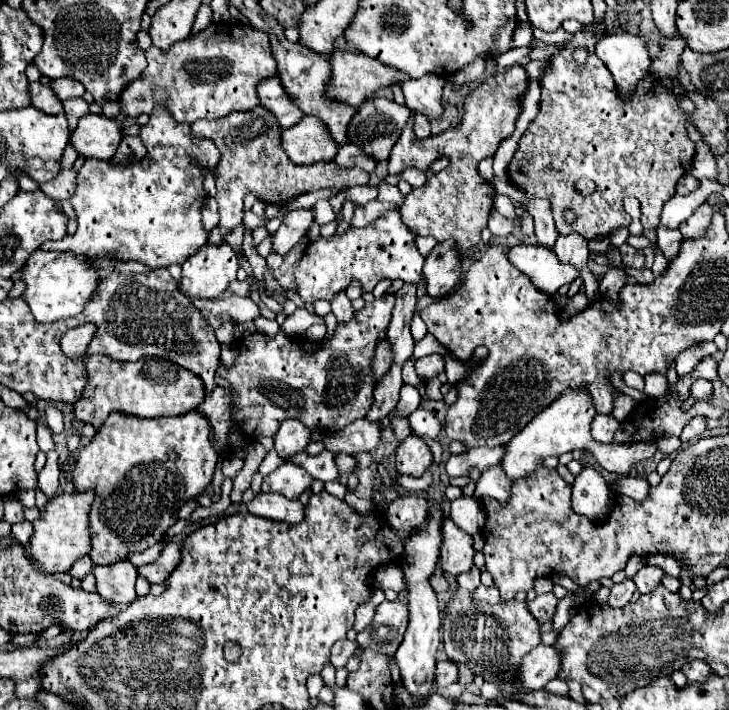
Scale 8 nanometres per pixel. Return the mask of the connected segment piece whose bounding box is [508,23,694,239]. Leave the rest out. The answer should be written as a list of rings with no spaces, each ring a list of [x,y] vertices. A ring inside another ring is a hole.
[[[604,23],[588,25],[588,31],[576,33],[576,45],[568,43],[566,49],[562,49],[558,55],[550,59],[550,67],[540,81],[542,85],[540,111],[536,119],[530,123],[528,131],[522,135],[518,151],[508,167],[508,177],[512,183],[526,187],[526,193],[530,197],[544,197],[550,201],[556,229],[560,233],[566,235],[570,231],[578,231],[586,239],[602,237],[618,227],[630,225],[632,217],[624,211],[622,203],[626,195],[634,195],[640,201],[642,211],[640,221],[644,229],[656,229],[660,223],[662,205],[676,193],[676,183],[690,169],[694,157],[694,145],[686,135],[686,115],[676,105],[676,97],[668,93],[658,79],[650,75],[644,77],[628,101],[616,95],[616,85],[612,81],[610,71],[606,71],[606,65],[594,53],[596,45],[594,33],[596,31],[602,33],[604,29],[606,29]],[[576,47],[588,49],[588,59],[584,65],[578,65],[572,57]],[[582,177],[588,177],[596,183],[594,193],[586,197],[576,191],[576,181]],[[566,211],[572,211],[576,215],[572,223],[566,223],[564,219]]]

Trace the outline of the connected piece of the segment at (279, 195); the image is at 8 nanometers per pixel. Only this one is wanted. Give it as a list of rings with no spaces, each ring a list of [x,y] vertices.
[[[254,107],[250,111],[234,111],[218,121],[198,121],[192,125],[194,135],[210,137],[218,151],[220,163],[216,167],[216,203],[220,211],[220,223],[210,233],[212,245],[222,245],[224,235],[238,225],[242,225],[242,199],[248,193],[254,193],[258,199],[270,205],[286,205],[296,195],[318,191],[318,189],[334,189],[344,191],[354,185],[368,185],[370,173],[362,171],[360,167],[342,169],[334,161],[318,163],[318,165],[296,165],[288,159],[286,151],[280,145],[280,127],[274,115],[264,107]]]

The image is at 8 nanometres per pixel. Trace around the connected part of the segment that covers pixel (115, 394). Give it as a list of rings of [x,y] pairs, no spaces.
[[[94,355],[86,357],[84,363],[88,383],[82,391],[82,399],[74,403],[74,415],[78,421],[92,423],[94,427],[100,427],[110,413],[124,413],[142,419],[182,415],[194,411],[206,395],[202,381],[194,373],[170,363],[168,359],[150,357],[138,361],[114,361],[106,355]]]

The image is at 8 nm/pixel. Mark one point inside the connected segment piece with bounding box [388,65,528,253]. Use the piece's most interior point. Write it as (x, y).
(454, 204)

